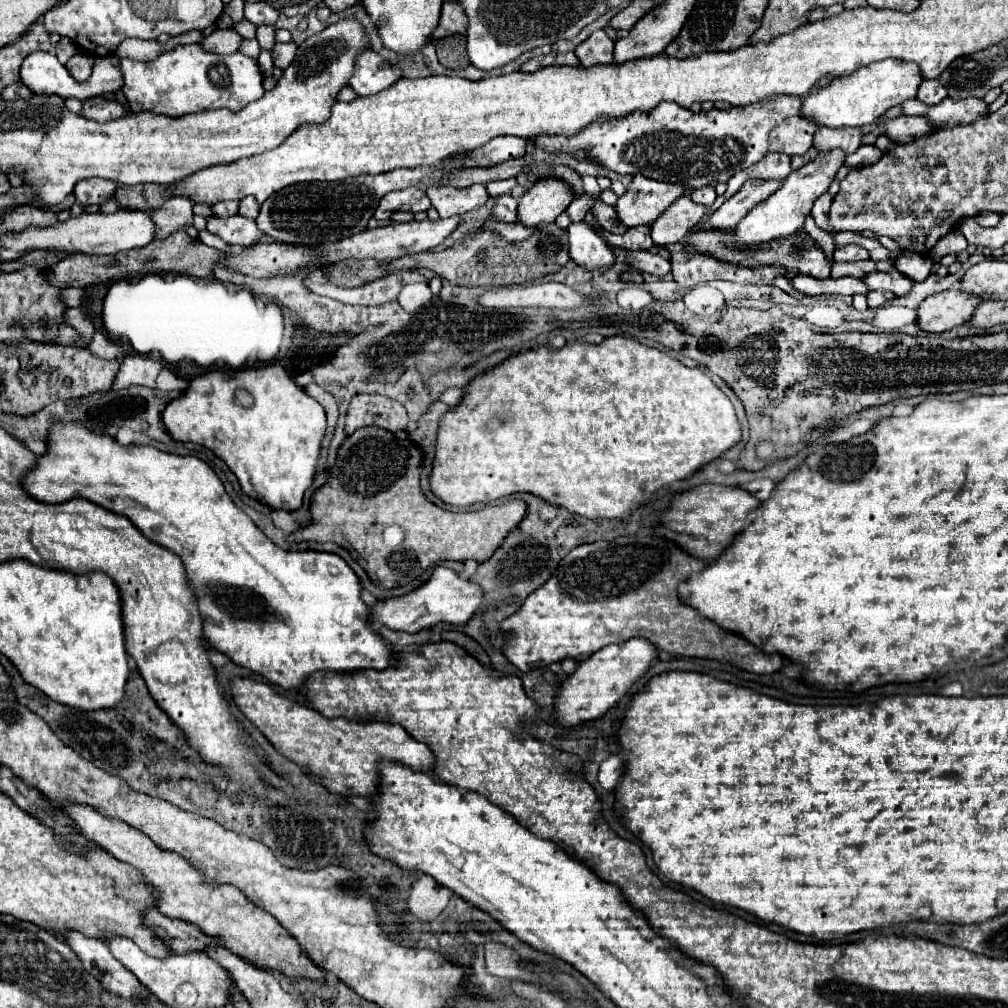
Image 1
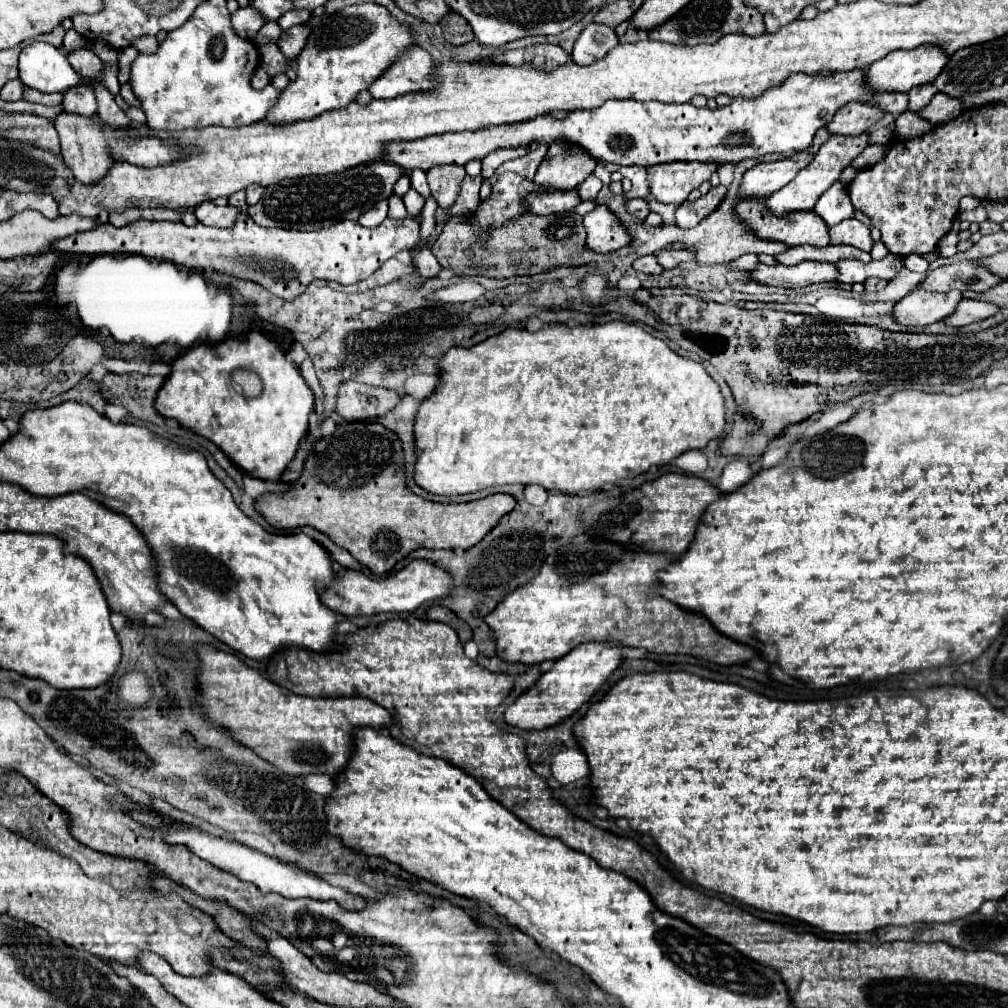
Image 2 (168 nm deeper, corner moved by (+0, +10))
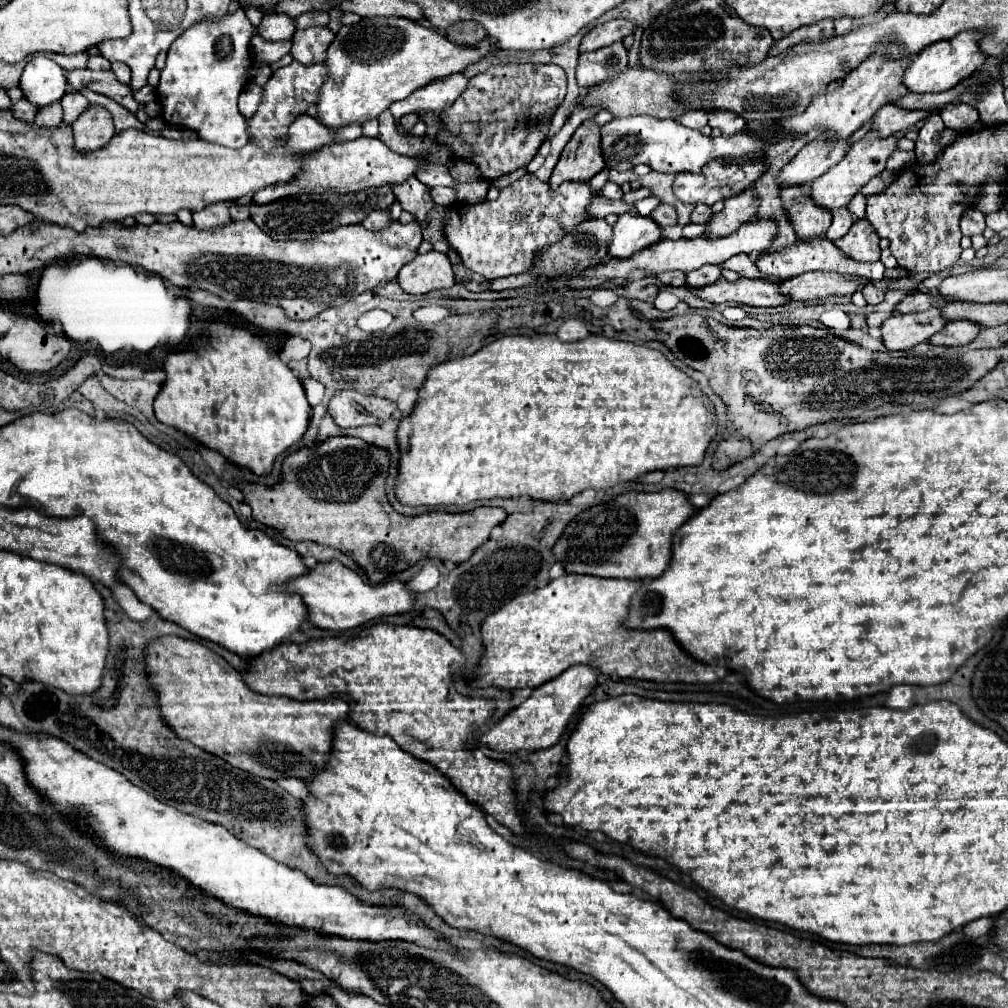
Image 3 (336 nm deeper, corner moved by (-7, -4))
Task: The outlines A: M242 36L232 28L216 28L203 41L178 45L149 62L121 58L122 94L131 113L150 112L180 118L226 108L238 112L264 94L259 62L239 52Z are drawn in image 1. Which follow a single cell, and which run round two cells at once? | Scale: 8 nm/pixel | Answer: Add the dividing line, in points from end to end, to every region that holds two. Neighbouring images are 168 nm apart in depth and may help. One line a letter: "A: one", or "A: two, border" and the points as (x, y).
A: two, border (200, 42), (208, 51), (222, 54), (238, 52)

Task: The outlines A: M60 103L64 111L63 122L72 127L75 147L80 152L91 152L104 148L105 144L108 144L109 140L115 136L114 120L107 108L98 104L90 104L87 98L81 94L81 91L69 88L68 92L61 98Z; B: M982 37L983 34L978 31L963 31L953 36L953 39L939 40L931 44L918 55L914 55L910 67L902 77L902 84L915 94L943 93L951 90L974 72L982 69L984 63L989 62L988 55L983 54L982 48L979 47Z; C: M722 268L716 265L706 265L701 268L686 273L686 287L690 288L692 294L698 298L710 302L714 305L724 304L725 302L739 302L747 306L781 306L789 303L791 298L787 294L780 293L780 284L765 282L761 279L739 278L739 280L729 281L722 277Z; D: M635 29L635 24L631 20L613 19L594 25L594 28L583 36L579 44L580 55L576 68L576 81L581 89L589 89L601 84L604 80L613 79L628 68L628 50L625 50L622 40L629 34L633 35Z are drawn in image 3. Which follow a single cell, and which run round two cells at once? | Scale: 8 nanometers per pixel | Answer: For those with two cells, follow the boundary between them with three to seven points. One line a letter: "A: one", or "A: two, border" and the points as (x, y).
A: two, border (90, 105), (79, 115), (70, 125)
B: one
C: two, border (722, 277), (713, 283), (694, 287), (691, 290)
D: two, border (621, 41), (602, 45), (580, 54)

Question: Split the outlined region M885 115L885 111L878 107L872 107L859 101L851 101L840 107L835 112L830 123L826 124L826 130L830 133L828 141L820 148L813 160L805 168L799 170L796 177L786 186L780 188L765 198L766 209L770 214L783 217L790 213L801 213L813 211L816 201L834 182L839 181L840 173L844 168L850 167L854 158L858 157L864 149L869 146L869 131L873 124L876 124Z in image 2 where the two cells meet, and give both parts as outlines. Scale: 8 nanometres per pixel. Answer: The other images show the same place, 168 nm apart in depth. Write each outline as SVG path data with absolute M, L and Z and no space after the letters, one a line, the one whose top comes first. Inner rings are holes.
M851 101L835 112L826 130L830 135L861 136L869 133L872 128L885 115L885 111L872 107L859 101Z
M869 133L861 134L861 136L830 135L828 141L820 146L816 155L813 155L810 164L799 170L796 177L786 186L771 194L769 198L765 198L766 209L770 211L770 214L777 217L783 217L790 213L813 211L818 198L834 182L839 181L842 170L850 167L854 158L857 158L858 154L861 154L867 146L869 146Z

